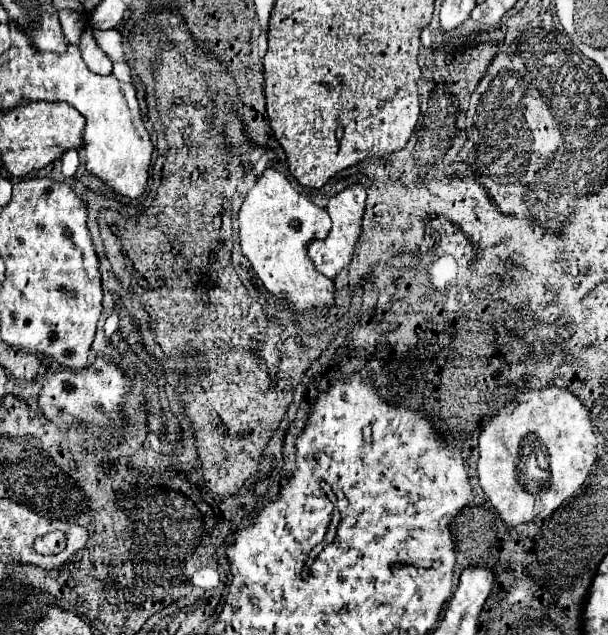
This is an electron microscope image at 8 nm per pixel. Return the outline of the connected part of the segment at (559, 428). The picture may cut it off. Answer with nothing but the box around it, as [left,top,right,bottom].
[478,386,590,526]

